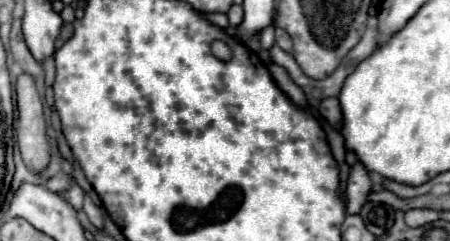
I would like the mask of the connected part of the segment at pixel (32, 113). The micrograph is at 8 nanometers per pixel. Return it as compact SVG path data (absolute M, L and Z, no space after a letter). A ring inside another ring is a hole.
M20 75L16 83L18 101L18 147L26 167L40 175L50 163L50 145L46 137L46 121L40 95L30 75Z

